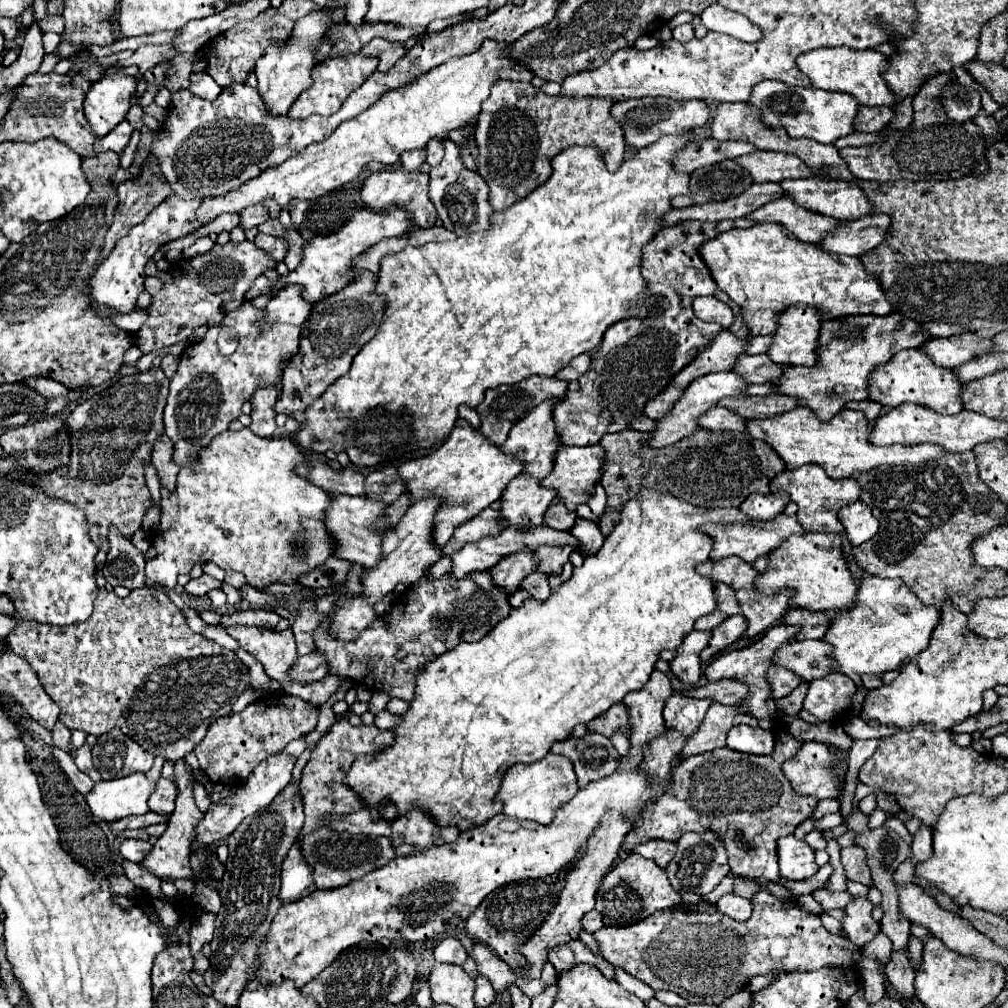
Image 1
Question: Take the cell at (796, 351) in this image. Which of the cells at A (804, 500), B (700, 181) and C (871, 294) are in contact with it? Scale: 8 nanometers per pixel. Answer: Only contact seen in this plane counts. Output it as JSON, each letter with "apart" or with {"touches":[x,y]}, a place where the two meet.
{"A":"apart","B":"apart","C":{"touches":[796,304]}}

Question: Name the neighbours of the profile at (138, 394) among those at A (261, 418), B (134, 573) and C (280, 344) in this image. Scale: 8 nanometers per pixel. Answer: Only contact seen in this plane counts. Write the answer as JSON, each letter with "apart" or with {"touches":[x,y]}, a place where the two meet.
{"A":"apart","B":{"touches":[120,532]},"C":{"touches":[164,407]}}

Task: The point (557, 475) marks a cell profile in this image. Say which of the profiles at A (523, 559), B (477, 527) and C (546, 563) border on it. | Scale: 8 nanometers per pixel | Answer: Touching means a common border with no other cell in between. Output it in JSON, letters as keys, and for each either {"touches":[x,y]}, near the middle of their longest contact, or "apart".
{"A":"apart","B":"apart","C":"apart"}

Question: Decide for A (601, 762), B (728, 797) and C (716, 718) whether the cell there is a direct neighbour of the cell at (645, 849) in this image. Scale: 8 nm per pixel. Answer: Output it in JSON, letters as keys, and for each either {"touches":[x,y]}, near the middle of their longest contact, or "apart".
{"A":"apart","B":{"touches":[651,840]},"C":"apart"}

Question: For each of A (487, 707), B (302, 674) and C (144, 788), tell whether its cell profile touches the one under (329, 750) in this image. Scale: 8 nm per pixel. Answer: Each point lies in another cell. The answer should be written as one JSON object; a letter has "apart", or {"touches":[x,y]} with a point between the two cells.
{"A":{"touches":[352,763]},"B":"apart","C":"apart"}

